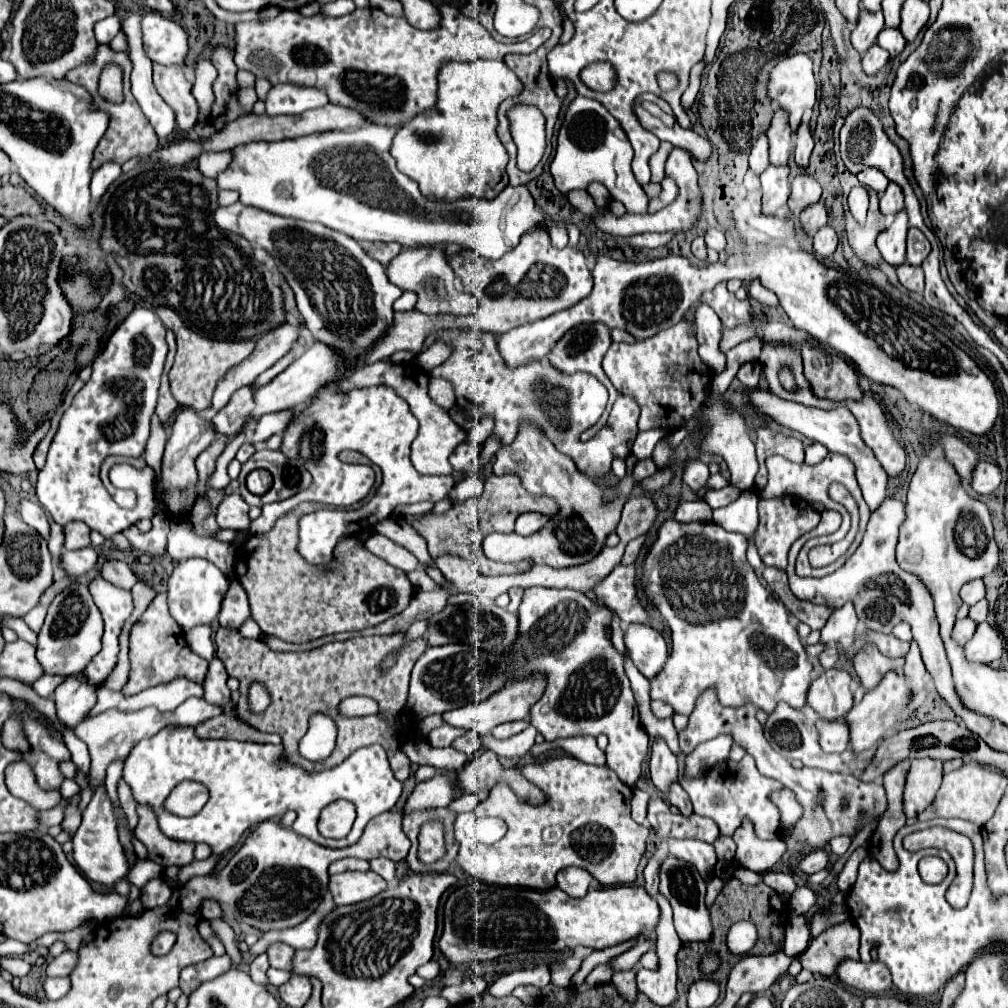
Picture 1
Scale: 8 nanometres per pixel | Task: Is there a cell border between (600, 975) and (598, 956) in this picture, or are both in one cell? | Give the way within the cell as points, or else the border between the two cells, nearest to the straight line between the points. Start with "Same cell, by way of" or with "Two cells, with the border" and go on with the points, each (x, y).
Two cells, with the border (585, 983), (588, 974), (590, 974), (590, 972), (592, 972), (592, 970), (594, 970), (596, 966), (609, 964)

